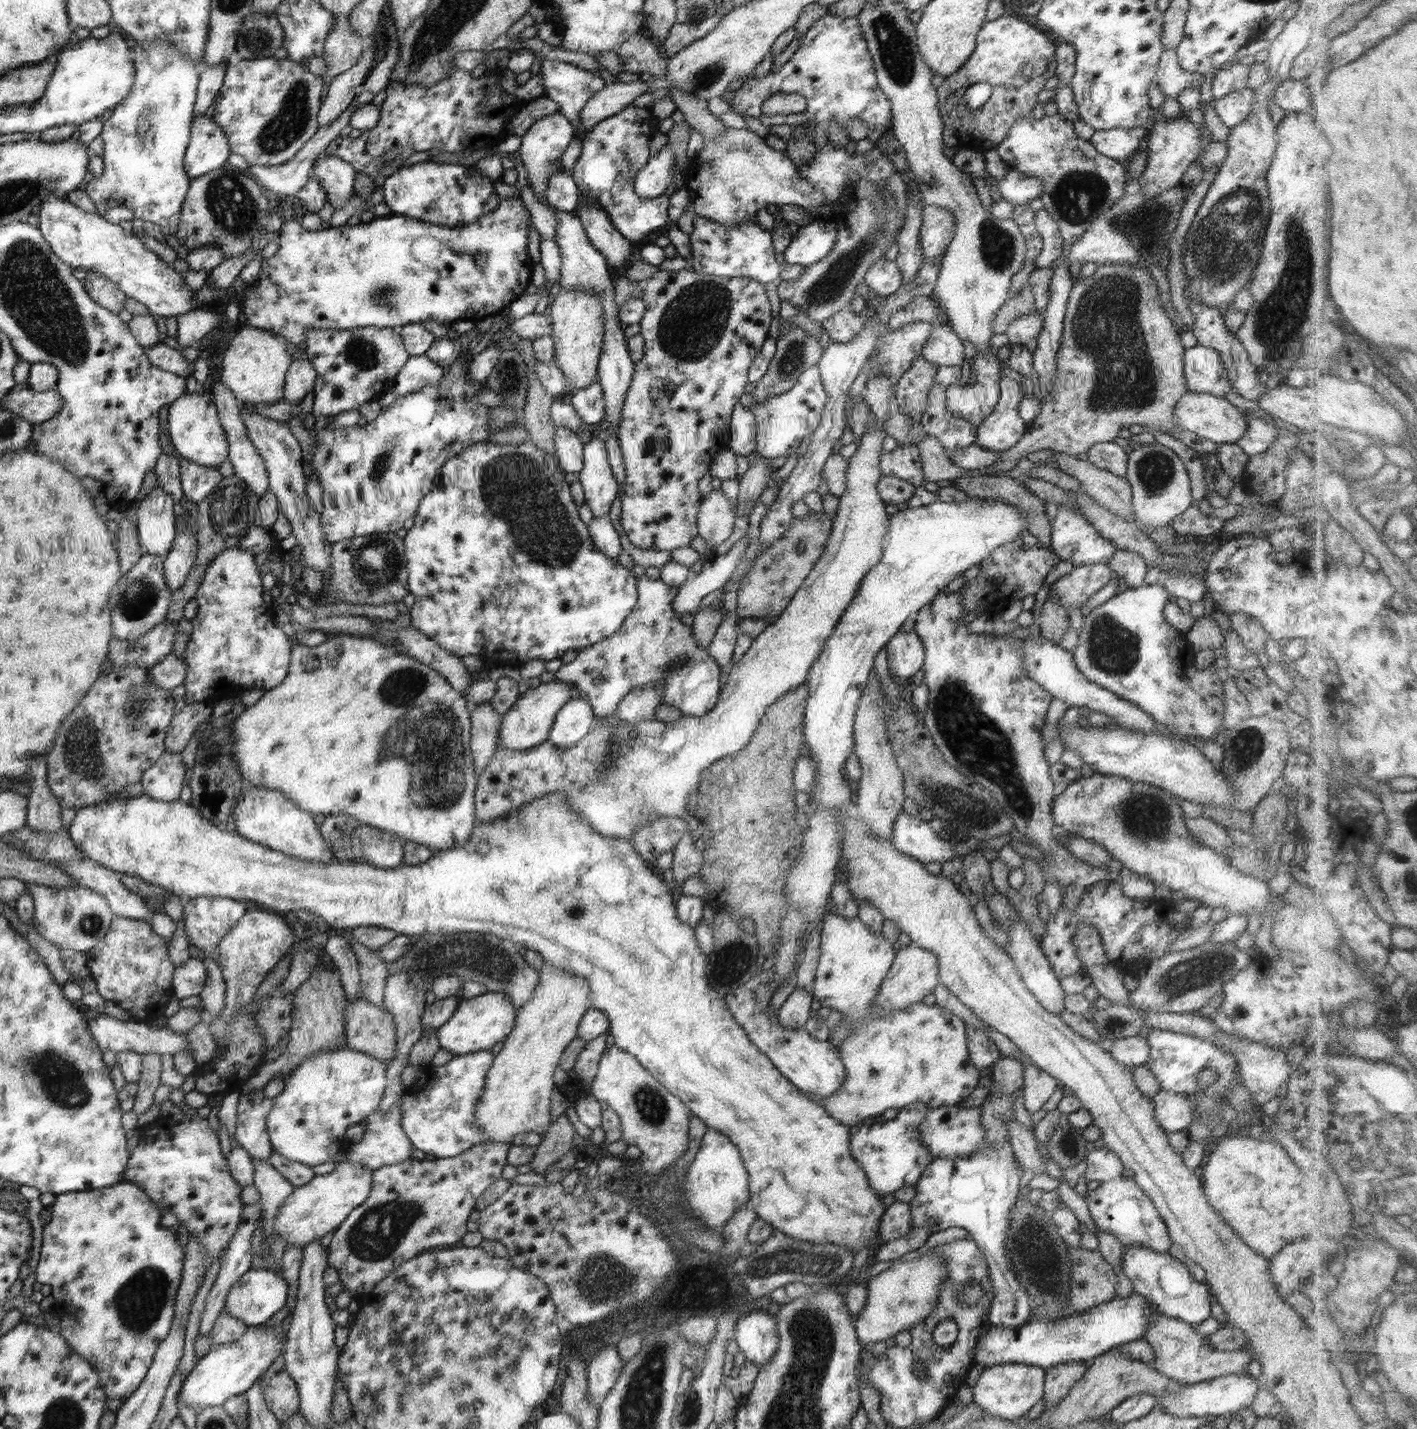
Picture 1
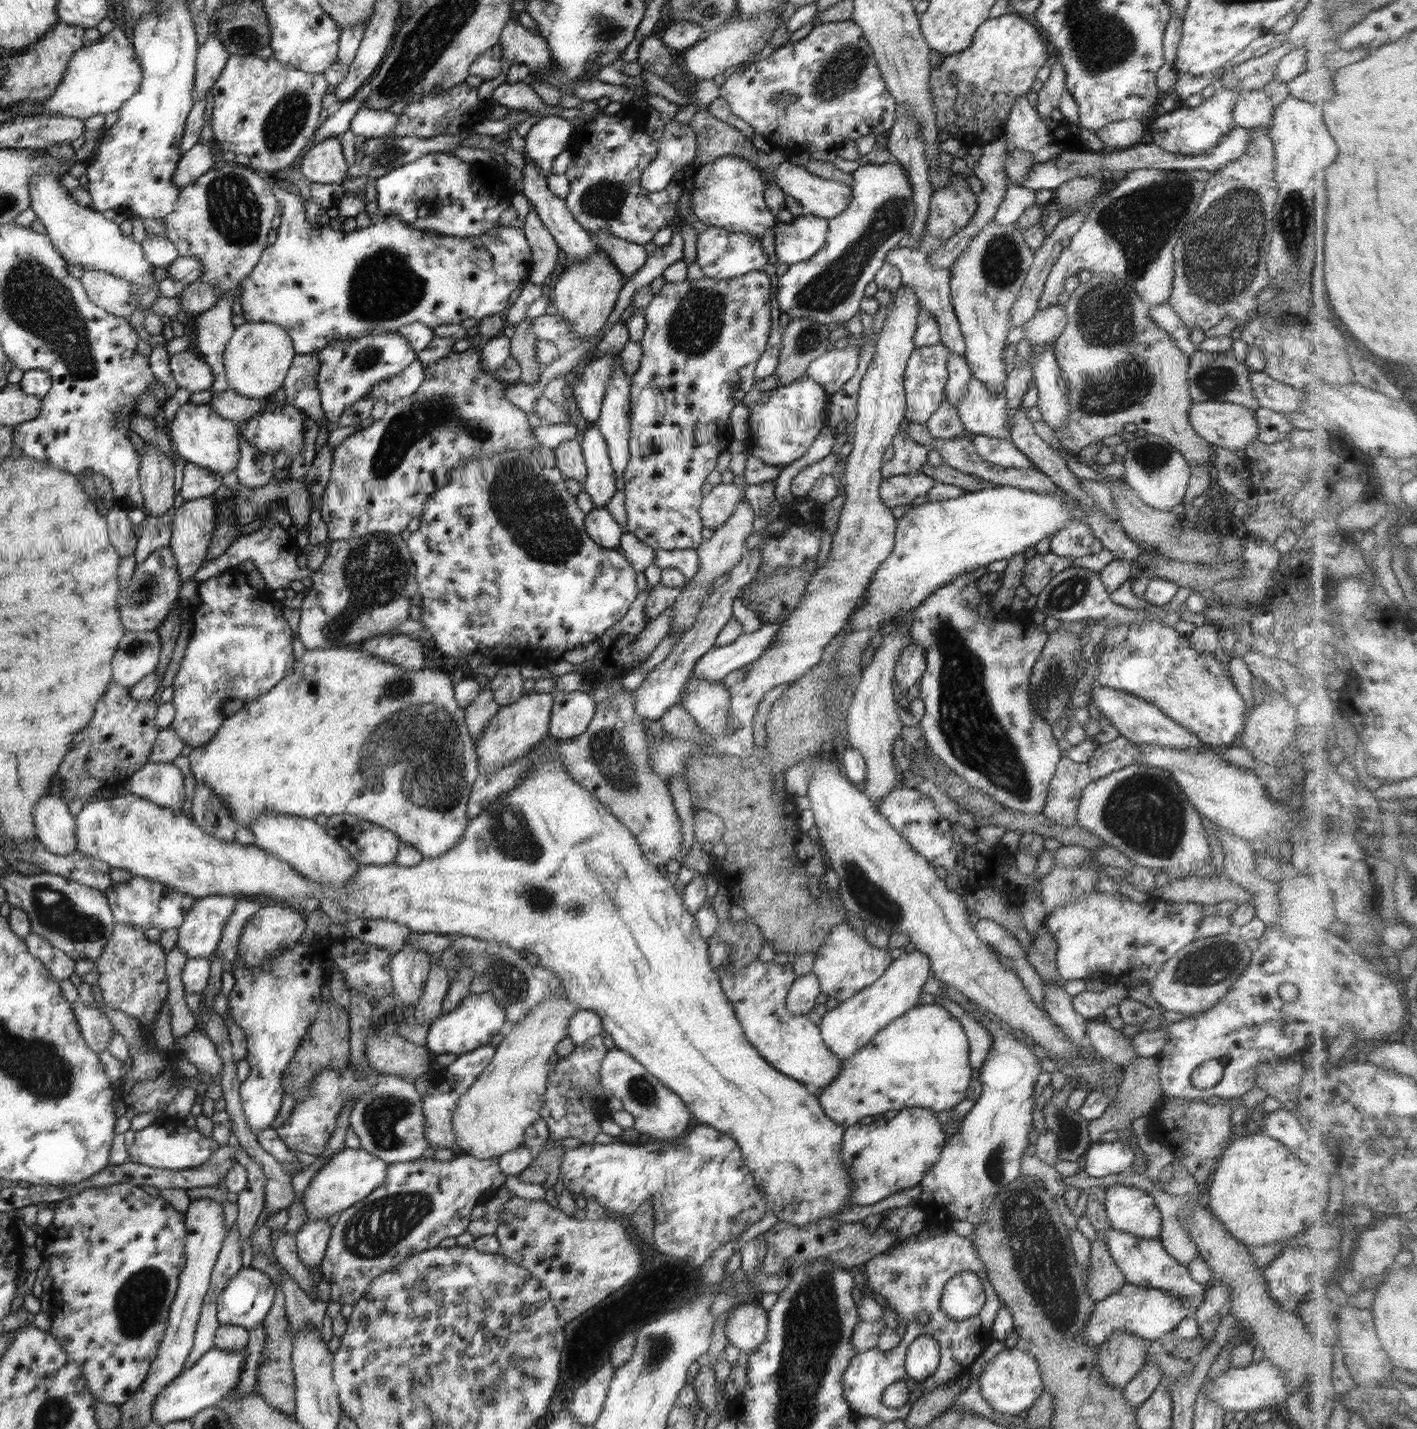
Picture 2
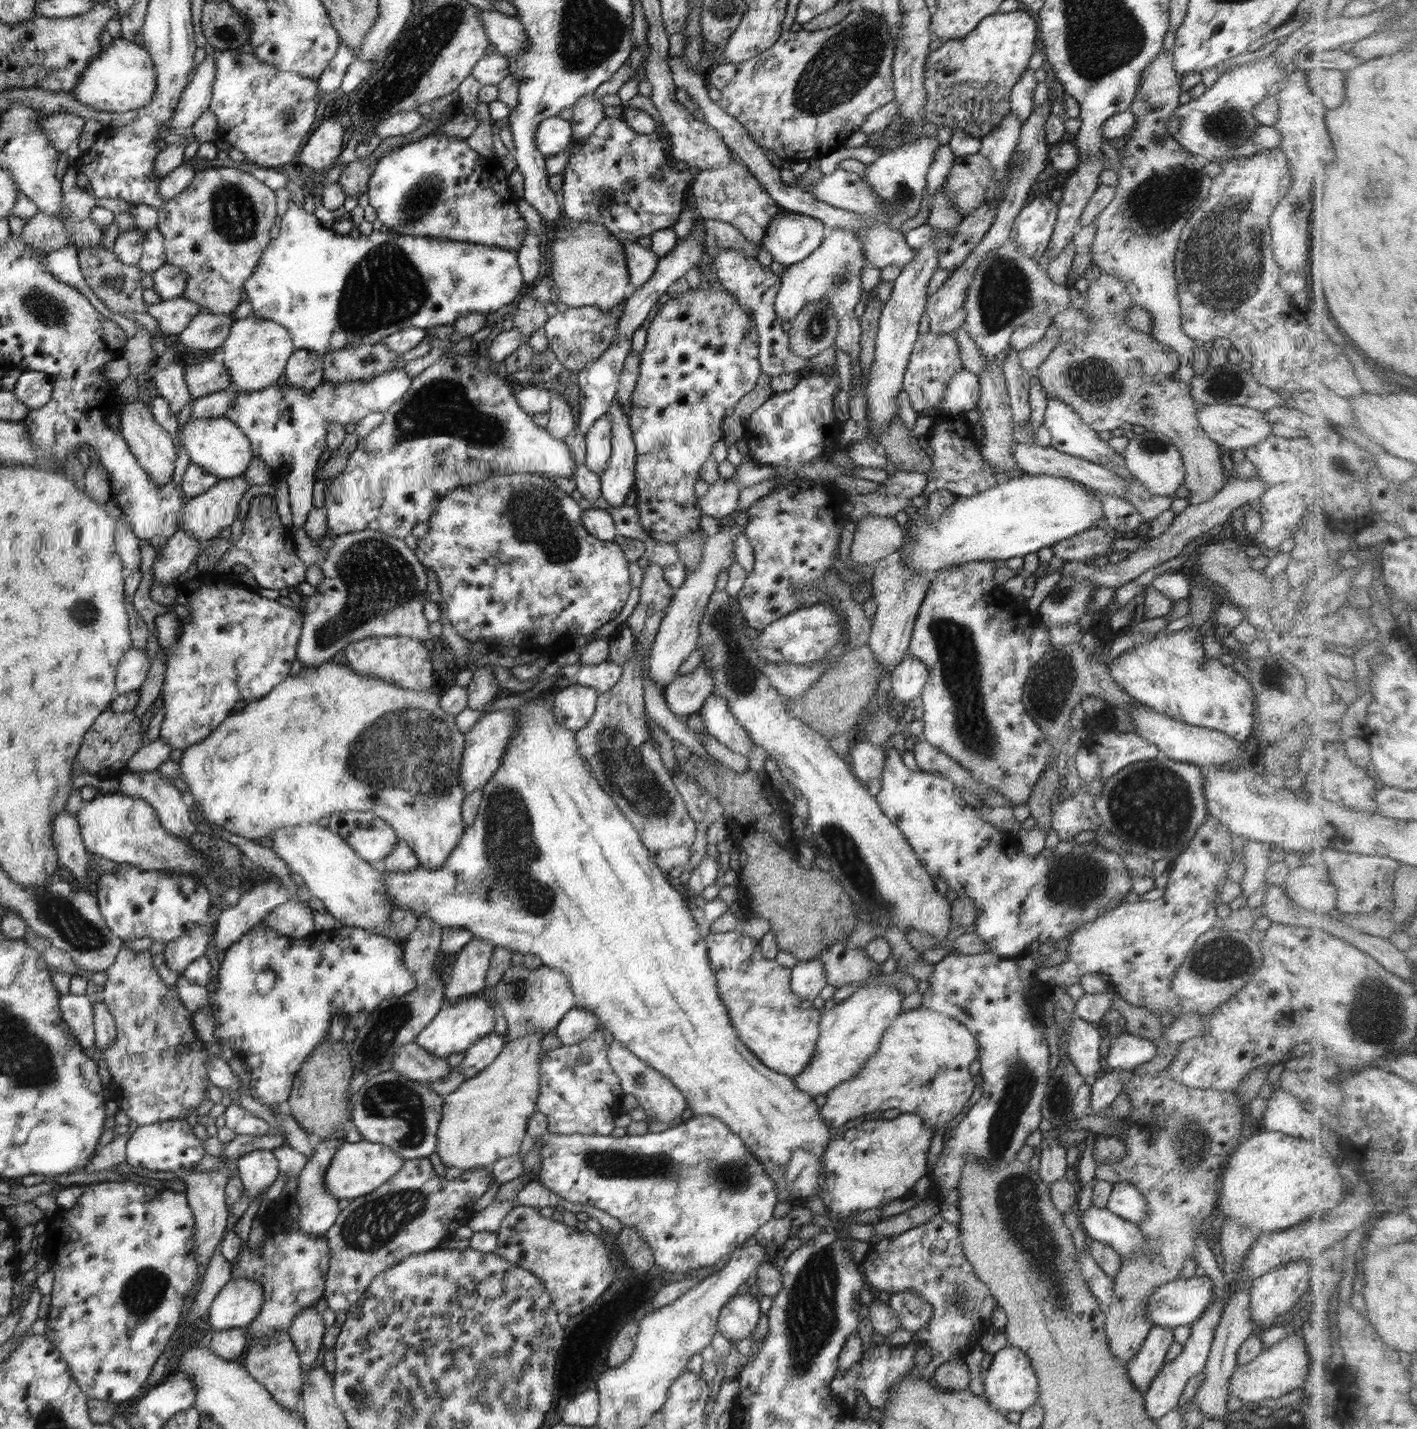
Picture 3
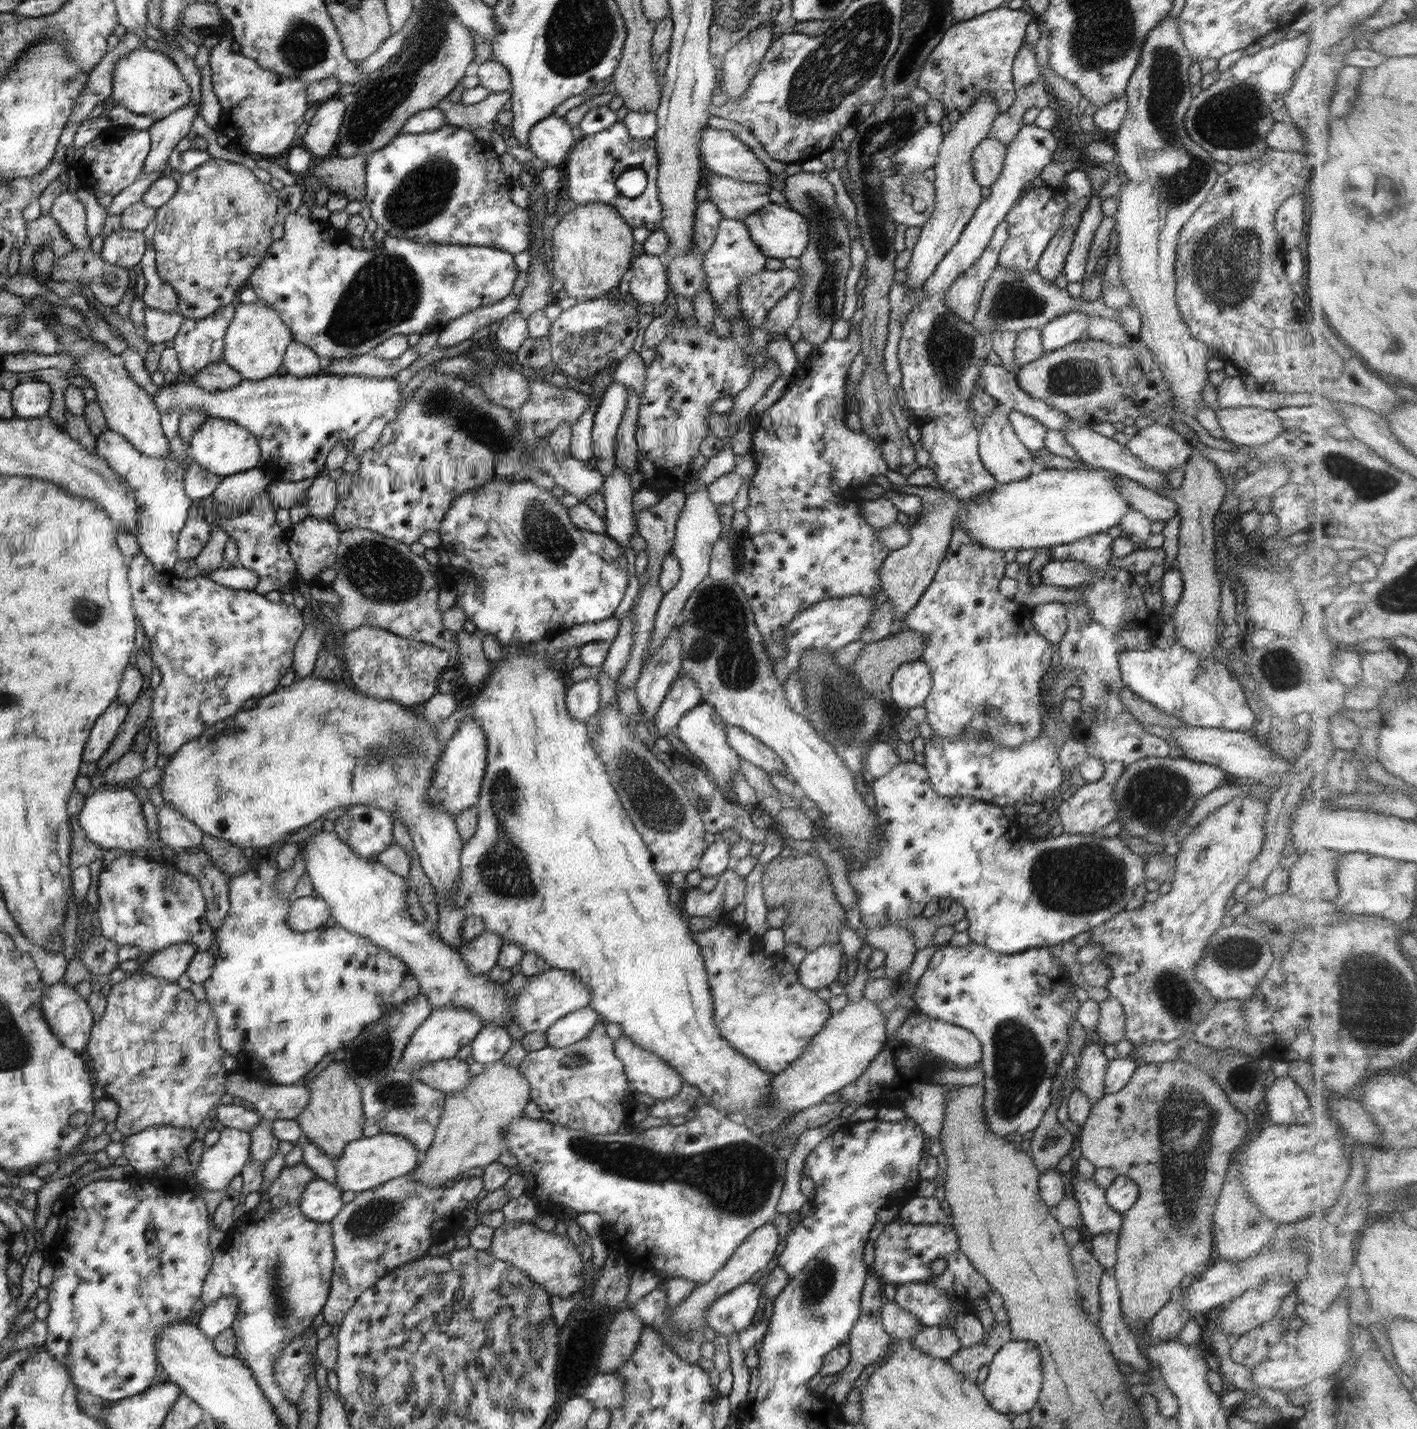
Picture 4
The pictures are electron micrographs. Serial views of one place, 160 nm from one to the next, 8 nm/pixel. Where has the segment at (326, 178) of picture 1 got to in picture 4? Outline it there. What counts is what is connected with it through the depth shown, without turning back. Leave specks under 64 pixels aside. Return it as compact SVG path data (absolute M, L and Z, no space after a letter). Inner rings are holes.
M338 97L324 100L324 104L317 106L306 133L300 138L300 144L320 160L328 156L331 150L337 148L340 126L344 124L347 109L347 102Z

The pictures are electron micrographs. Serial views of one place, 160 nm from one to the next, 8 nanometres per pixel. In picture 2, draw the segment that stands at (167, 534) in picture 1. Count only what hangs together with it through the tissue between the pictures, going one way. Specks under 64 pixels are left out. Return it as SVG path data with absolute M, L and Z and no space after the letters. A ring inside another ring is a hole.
M146 443L140 456L141 490L145 497L144 513L162 517L174 504L174 464L169 456L156 452L154 444Z

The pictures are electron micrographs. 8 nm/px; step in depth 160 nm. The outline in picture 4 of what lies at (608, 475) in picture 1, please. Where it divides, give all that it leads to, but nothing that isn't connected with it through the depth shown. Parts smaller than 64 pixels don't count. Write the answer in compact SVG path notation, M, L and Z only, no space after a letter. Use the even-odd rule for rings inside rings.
M613 381L602 394L602 400L594 414L592 434L592 456L598 459L597 469L604 475L615 469L616 449L614 440L618 434L624 411L628 403L626 386Z

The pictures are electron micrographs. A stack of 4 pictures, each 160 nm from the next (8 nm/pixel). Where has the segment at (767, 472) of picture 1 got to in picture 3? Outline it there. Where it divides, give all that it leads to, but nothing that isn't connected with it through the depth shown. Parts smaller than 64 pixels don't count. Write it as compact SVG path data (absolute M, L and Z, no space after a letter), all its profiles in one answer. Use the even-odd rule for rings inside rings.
M732 521L718 534L707 538L703 544L703 557L699 567L687 575L682 586L675 589L649 651L647 673L658 686L665 687L670 684L679 674L680 665L697 649L700 621L707 602L710 600L710 595L716 590L716 577L721 570L728 570L728 567L735 561L733 540L743 532L744 530Z

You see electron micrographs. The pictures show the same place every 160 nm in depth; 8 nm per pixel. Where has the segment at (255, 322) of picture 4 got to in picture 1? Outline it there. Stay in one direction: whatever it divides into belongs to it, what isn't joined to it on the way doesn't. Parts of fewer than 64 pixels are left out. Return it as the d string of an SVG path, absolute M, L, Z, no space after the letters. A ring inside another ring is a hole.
M247 324L227 339L227 345L222 356L220 380L230 388L234 397L243 403L260 403L262 406L272 406L283 401L285 378L293 362L284 341L271 331Z

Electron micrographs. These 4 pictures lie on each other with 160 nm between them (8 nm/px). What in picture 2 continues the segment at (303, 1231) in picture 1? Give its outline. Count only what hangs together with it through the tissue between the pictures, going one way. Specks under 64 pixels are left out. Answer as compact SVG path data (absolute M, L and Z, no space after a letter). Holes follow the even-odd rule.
M345 1147L332 1156L329 1163L317 1172L306 1187L303 1203L307 1220L328 1219L336 1212L342 1212L357 1202L364 1201L386 1181L388 1168L389 1164L384 1159L362 1147L357 1149Z

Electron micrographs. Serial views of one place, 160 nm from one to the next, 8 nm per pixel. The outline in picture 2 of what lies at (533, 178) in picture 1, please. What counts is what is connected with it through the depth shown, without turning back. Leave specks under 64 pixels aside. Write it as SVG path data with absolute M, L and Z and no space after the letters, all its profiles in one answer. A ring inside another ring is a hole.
M559 114L542 117L530 126L530 131L524 137L525 152L545 177L552 174L551 166L558 154L570 148L574 132L569 119ZM532 204L524 222L524 236L531 248L531 265L527 280L532 284L547 284L550 274L558 264L560 247Z

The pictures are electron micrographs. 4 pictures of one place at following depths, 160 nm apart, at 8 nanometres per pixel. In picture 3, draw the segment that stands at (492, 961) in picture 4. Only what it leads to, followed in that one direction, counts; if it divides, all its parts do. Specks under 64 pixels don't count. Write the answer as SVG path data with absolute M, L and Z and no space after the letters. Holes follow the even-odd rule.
M473 938L456 953L450 978L445 983L446 1003L457 1003L485 989L495 948L486 939Z

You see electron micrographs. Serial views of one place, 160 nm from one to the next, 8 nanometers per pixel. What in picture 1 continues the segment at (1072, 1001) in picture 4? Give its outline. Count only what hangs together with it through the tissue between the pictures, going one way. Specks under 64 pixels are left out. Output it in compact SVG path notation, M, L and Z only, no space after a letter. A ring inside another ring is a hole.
M1001 1055L991 1066L992 1075L987 1079L992 1083L990 1093L980 1106L980 1122L986 1131L989 1145L963 1157L935 1158L928 1164L918 1182L914 1185L914 1198L908 1202L912 1213L910 1234L886 1242L873 1250L877 1262L900 1258L903 1254L922 1246L929 1236L940 1230L958 1226L970 1234L978 1243L989 1266L989 1277L993 1286L993 1297L989 1310L991 1326L1019 1327L1033 1320L1031 1304L1035 1303L1016 1280L1013 1266L1007 1257L1005 1240L1010 1222L1010 1210L1020 1196L1019 1185L1022 1172L1017 1165L1006 1130L1005 1120L1014 1117L1012 1102L1014 1092L1024 1084L1024 1067L1016 1058Z

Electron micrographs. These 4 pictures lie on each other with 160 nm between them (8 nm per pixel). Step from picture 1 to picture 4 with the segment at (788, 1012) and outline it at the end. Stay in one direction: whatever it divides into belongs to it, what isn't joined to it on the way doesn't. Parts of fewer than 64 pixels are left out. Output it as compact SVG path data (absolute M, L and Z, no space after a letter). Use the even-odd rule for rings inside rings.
M839 943L823 944L807 951L797 967L800 984L808 990L822 990L837 980L842 964L843 947Z

